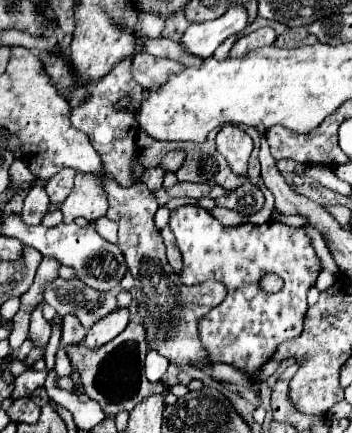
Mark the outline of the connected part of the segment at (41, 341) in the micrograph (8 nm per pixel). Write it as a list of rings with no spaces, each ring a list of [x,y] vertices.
[[[43,303],[39,305],[39,309],[35,309],[35,311],[31,313],[29,339],[31,339],[37,347],[45,349],[45,347],[47,347],[47,341],[49,341],[49,337],[51,337],[51,327],[49,327],[49,323],[43,319],[43,315],[41,315],[41,307],[43,307]]]

